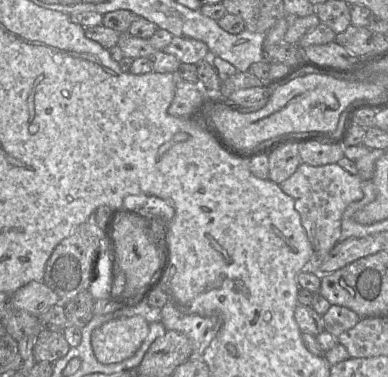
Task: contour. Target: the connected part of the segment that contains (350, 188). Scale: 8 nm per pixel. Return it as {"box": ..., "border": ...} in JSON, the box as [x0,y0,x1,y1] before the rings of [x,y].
{"box":[280,163,363,262],"border":[[[301,163],[297,170],[280,185],[294,200],[302,226],[314,251],[314,262],[323,260],[340,241],[342,216],[347,206],[363,198],[362,179],[342,169],[337,163],[310,166]]]}

